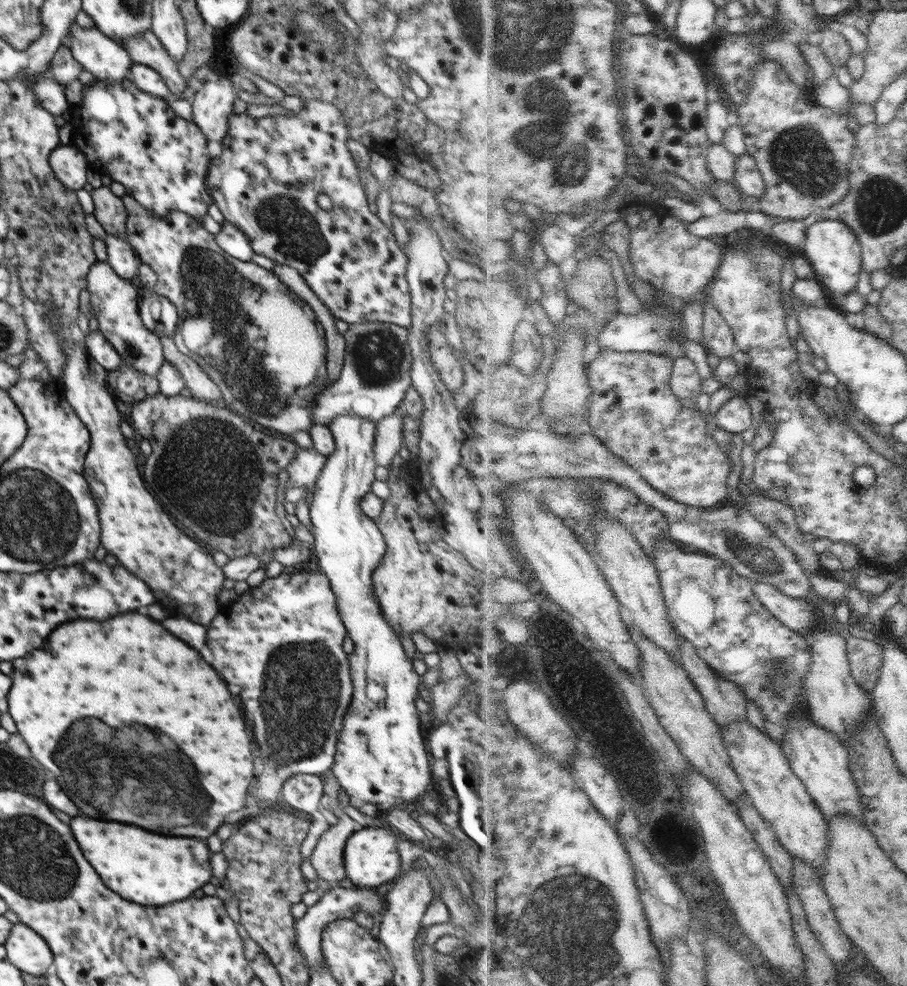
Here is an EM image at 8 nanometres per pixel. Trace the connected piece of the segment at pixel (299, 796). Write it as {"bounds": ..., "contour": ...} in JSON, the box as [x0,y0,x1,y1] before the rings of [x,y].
{"bounds":[281,774,323,817],"contour":[[[296,774],[282,784],[281,798],[307,817],[318,812],[323,795],[323,781],[318,775]]]}

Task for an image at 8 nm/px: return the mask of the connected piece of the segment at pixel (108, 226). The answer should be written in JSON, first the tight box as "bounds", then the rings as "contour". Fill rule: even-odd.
{"bounds":[90,186,129,241],"contour":[[[104,186],[92,189],[90,194],[95,204],[93,215],[102,225],[105,232],[128,241],[129,238],[126,234],[128,211],[123,200],[112,194],[112,191]]]}

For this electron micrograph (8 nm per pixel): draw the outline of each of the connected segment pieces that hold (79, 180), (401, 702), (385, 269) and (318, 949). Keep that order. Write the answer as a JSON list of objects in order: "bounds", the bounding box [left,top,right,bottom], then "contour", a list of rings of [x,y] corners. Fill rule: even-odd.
[{"bounds":[49,143,88,190],"contour":[[[72,143],[57,146],[50,153],[49,165],[56,178],[70,190],[80,190],[87,182],[88,159]]]},{"bounds":[309,414,437,816],"contour":[[[344,414],[333,418],[328,428],[335,438],[335,449],[327,457],[322,472],[311,487],[309,499],[311,531],[315,536],[312,547],[313,559],[328,577],[337,598],[340,618],[354,642],[354,651],[349,654],[353,693],[343,720],[342,732],[336,743],[334,765],[330,771],[349,796],[350,806],[362,814],[376,816],[380,810],[388,811],[394,805],[417,801],[431,788],[437,787],[437,784],[432,782],[433,774],[430,773],[425,750],[426,742],[420,733],[420,712],[414,705],[419,695],[422,676],[414,671],[411,658],[404,650],[393,626],[390,626],[385,614],[382,614],[373,589],[373,572],[381,562],[387,547],[378,525],[362,512],[359,502],[371,491],[371,484],[377,479],[377,464],[373,456],[376,423],[359,416]]]},{"bounds":[206,99,412,329],"contour":[[[321,99],[306,100],[305,104],[306,109],[298,113],[292,112],[293,115],[268,115],[262,118],[252,118],[247,112],[242,114],[233,112],[229,118],[228,134],[222,140],[222,153],[212,158],[207,171],[206,188],[225,220],[236,225],[248,237],[252,250],[256,254],[270,258],[275,264],[294,268],[336,320],[342,320],[349,325],[369,322],[390,323],[408,329],[412,322],[411,296],[406,280],[408,257],[405,251],[400,249],[392,229],[384,225],[368,207],[370,200],[364,193],[365,190],[362,189],[359,168],[356,167],[356,161],[347,147],[351,131],[346,128],[343,108],[337,101],[322,101]],[[318,194],[329,196],[332,200],[332,208],[322,209],[316,201]]]},{"bounds":[295,884,387,968],"contour":[[[335,884],[330,888],[328,893],[321,896],[320,900],[313,906],[307,907],[307,912],[304,913],[302,918],[299,918],[295,922],[295,948],[299,950],[299,954],[303,956],[305,963],[310,968],[320,966],[323,964],[323,952],[322,952],[322,931],[325,926],[338,920],[339,918],[350,918],[363,910],[369,915],[382,913],[383,902],[387,902],[386,899],[382,899],[382,896],[375,890],[362,890],[352,888],[346,889]]]}]

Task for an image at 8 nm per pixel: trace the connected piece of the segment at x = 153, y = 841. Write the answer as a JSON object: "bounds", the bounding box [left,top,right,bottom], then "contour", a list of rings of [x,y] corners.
{"bounds":[70,818,213,907],"contour":[[[72,818],[70,828],[84,858],[94,866],[106,887],[130,902],[147,907],[184,900],[193,897],[213,876],[210,850],[196,838],[160,836],[136,826],[92,818]]]}

